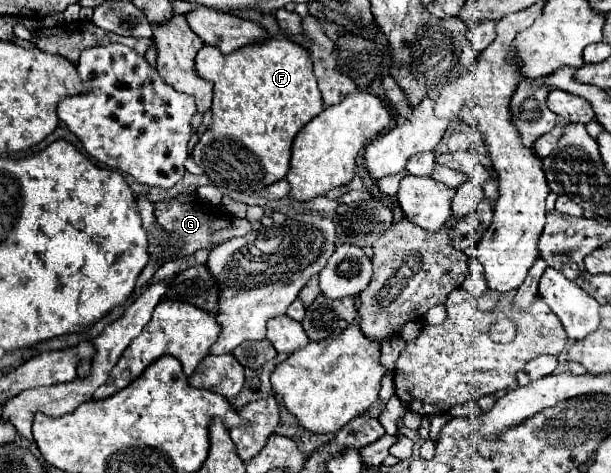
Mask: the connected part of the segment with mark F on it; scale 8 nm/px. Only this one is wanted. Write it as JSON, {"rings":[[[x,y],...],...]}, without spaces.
{"rings":[[[268,37],[228,55],[204,45],[196,55],[196,73],[214,83],[212,125],[192,151],[210,181],[224,191],[256,193],[284,179],[292,139],[324,109],[308,49],[288,37]]]}

